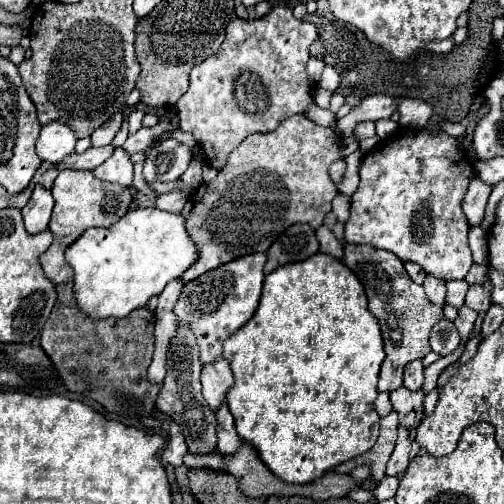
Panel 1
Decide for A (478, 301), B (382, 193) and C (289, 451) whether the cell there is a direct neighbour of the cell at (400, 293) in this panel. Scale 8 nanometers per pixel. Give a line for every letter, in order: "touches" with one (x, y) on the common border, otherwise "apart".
A: apart
B: touches (378, 247)
C: touches (373, 315)

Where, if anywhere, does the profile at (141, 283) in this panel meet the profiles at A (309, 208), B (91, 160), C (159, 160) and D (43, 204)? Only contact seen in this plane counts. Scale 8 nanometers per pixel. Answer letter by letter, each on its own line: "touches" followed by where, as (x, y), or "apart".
A: touches (193, 241)
B: apart
C: apart
D: apart

